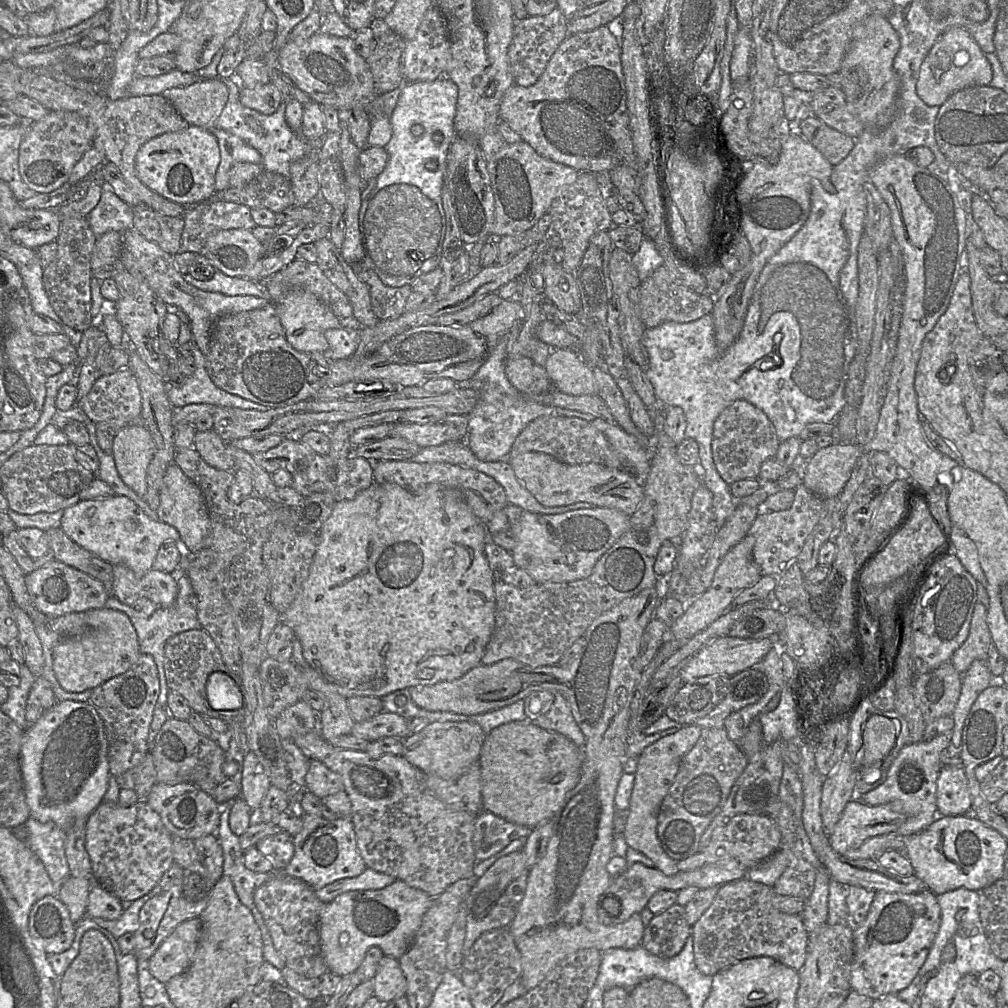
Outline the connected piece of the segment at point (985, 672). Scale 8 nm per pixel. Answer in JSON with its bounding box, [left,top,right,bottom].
[951,660,992,755]

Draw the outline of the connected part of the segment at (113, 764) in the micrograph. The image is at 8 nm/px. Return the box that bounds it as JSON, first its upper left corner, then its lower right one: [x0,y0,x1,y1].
[90,653,160,776]

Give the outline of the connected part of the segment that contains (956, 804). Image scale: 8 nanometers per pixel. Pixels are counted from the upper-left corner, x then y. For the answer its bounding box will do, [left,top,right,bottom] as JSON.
[936,765,972,815]

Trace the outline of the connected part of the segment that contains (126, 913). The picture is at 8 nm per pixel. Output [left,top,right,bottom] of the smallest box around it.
[92,886,163,940]

